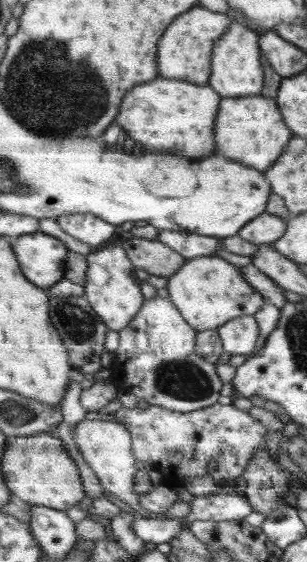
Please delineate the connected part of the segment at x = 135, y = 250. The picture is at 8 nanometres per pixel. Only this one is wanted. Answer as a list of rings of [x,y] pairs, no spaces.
[[[135,236],[135,239],[129,239],[125,245],[131,261],[134,261],[139,269],[144,269],[153,275],[171,277],[187,260],[159,239]]]

